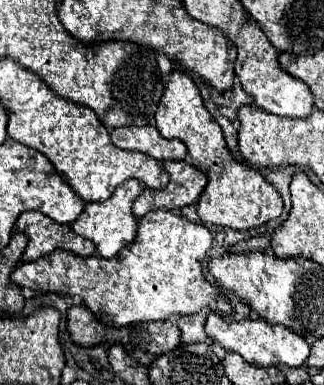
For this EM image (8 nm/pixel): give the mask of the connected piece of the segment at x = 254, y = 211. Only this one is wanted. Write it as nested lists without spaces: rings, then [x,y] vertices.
[[[172,71],[164,95],[156,111],[156,127],[166,139],[182,139],[188,147],[188,155],[194,167],[202,169],[208,177],[208,183],[198,199],[198,215],[204,223],[214,223],[234,229],[254,229],[262,223],[280,217],[282,197],[272,183],[268,183],[254,167],[238,162],[232,157],[220,125],[212,119],[208,109],[202,103],[200,89],[182,71]]]

